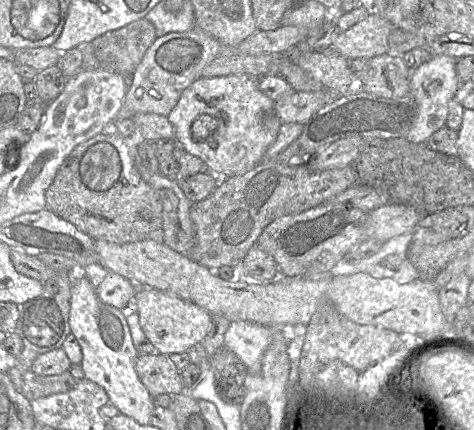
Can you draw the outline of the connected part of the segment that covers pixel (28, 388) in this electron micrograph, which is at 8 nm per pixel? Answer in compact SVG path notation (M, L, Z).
M14 366L7 371L7 374L15 389L29 401L67 392L80 381L75 379L68 370L61 374L38 375L30 369Z

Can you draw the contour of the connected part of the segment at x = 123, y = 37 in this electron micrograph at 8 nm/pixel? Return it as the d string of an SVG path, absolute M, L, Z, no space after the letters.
M145 18L107 32L81 47L82 70L106 70L130 77L156 38L154 25Z

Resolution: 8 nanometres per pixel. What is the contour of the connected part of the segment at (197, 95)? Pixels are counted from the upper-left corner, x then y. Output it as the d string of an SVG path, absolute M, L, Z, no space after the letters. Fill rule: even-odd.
M247 74L202 77L182 92L177 105L167 116L174 128L175 145L200 158L207 170L219 178L241 175L253 169L277 138L282 123L275 111L275 101L259 89L259 78Z

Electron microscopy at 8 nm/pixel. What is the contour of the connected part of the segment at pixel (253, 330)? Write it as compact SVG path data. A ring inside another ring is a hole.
M248 321L231 322L225 335L224 346L244 363L249 374L259 374L262 358L272 341L273 328Z

